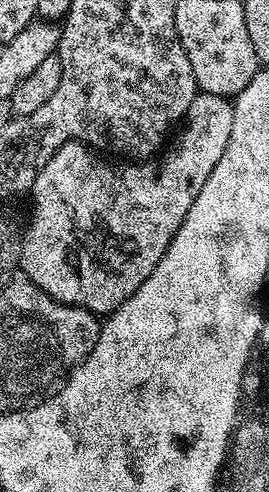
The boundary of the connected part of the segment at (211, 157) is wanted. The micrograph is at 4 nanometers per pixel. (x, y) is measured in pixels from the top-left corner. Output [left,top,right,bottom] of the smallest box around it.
[19,91,234,317]

